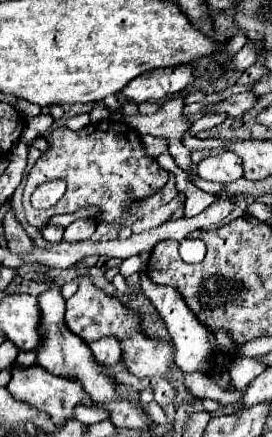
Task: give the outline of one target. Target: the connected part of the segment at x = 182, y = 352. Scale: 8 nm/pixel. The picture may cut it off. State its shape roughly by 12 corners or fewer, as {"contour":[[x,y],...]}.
{"contour":[[147,273],[141,293],[167,323],[175,361],[185,373],[207,357],[207,331],[175,287]]}

